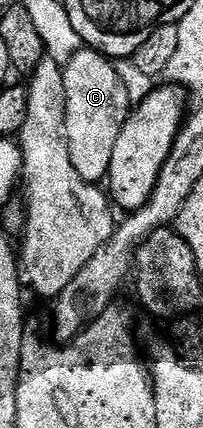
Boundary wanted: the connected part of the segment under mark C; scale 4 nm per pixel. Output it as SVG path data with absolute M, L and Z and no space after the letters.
M82 48L63 67L63 71L70 160L82 180L103 183L114 156L114 144L118 144L118 132L122 132L130 113L128 90L120 79L119 69L99 50Z

